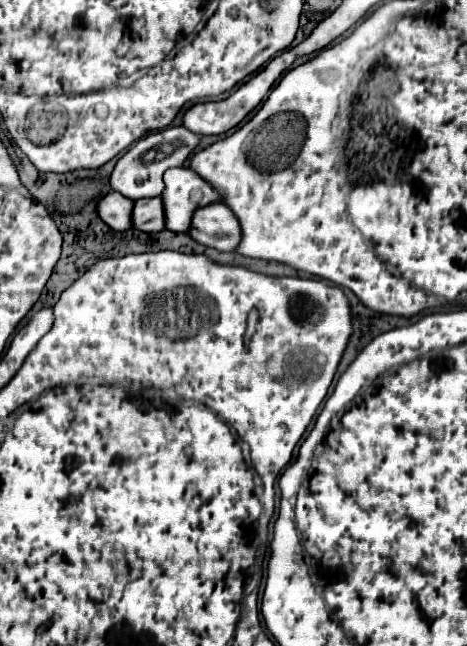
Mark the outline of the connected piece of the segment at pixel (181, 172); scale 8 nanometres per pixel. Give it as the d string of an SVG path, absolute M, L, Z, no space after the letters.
M170 168L164 174L166 190L162 192L162 206L166 230L188 232L194 208L220 200L218 192L190 168Z

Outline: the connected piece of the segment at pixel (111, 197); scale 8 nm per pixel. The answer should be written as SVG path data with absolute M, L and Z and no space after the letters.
M108 192L98 202L98 216L106 222L112 230L128 230L130 228L130 212L132 200L124 198L118 192Z

